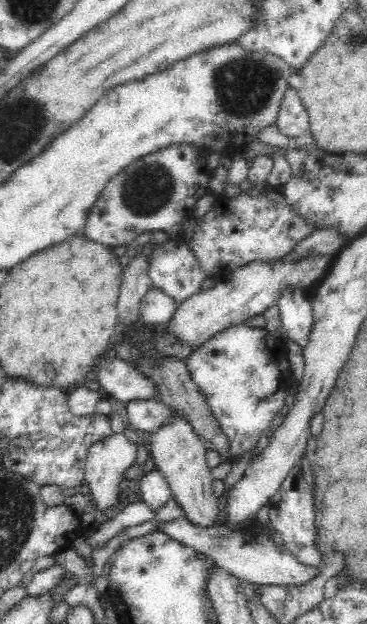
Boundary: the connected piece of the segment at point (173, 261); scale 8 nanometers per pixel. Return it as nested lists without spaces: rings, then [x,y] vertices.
[[[168,240],[155,245],[149,254],[148,274],[158,287],[180,304],[190,295],[200,292],[206,276],[201,271],[195,254],[186,242]]]

